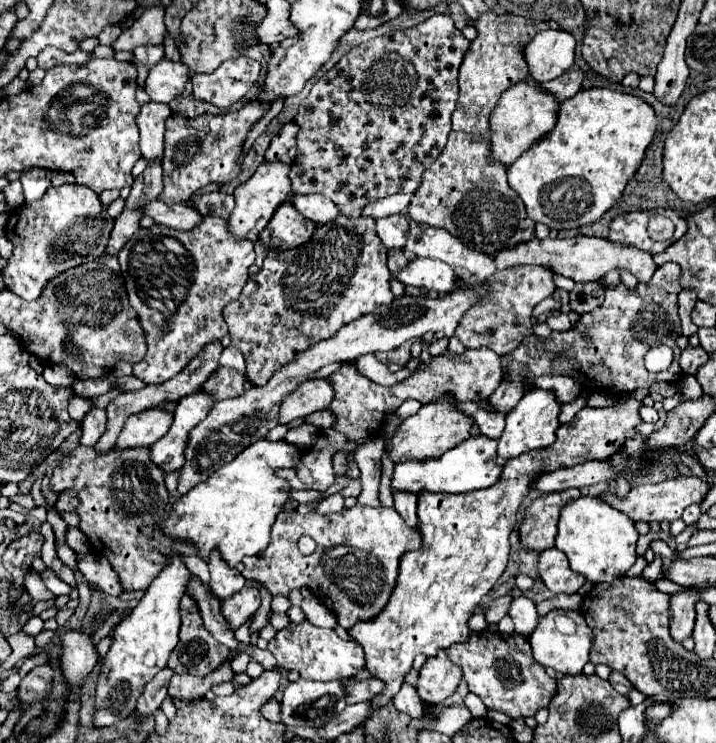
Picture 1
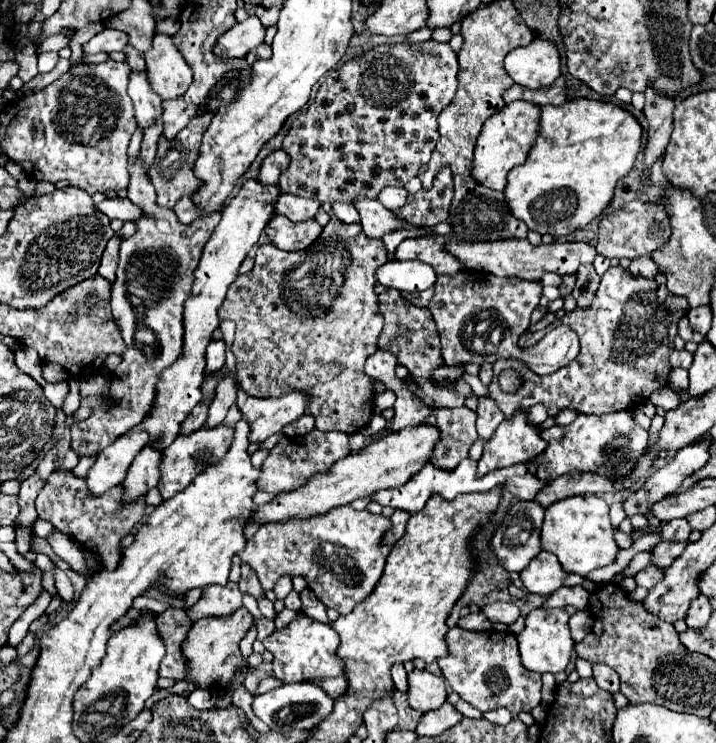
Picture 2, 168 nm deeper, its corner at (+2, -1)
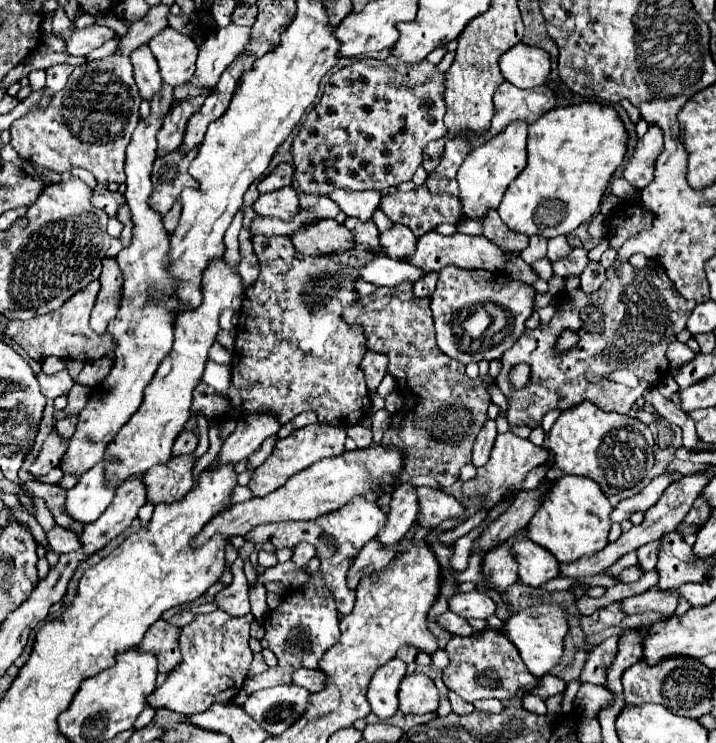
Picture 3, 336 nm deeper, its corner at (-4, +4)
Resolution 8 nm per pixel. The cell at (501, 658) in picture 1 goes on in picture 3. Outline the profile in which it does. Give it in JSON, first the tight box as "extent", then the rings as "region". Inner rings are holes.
{"extent":[443,631,537,703],"region":[[[483,631],[479,637],[451,637],[447,643],[447,655],[451,665],[443,671],[443,683],[449,691],[455,691],[465,701],[473,703],[477,699],[495,697],[499,701],[509,701],[517,695],[521,687],[537,687],[535,675],[527,671],[519,657],[515,645],[501,631]]]}

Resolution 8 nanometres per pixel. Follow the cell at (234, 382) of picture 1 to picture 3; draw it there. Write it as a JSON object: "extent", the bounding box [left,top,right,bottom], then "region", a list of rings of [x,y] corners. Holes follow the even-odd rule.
{"extent":[171,431,197,457],"region":[[[183,431],[173,445],[173,455],[171,457],[179,457],[179,453],[193,453],[195,447],[197,447],[197,437],[193,437],[193,433]]]}

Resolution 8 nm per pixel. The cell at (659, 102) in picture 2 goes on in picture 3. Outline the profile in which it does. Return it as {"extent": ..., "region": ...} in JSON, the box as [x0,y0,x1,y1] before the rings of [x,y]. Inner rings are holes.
{"extent":[623,125,663,189],"region":[[[651,125],[647,135],[637,143],[623,177],[637,189],[643,189],[653,179],[653,163],[663,149],[663,133],[659,127]]]}

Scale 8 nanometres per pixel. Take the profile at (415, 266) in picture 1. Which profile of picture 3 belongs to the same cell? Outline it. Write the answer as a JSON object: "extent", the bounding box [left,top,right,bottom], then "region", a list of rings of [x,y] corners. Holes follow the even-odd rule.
{"extent":[359,257,425,287],"region":[[[375,257],[367,261],[367,265],[359,271],[359,279],[373,283],[375,287],[393,287],[403,281],[415,283],[425,273],[405,261],[391,259],[391,257]]]}

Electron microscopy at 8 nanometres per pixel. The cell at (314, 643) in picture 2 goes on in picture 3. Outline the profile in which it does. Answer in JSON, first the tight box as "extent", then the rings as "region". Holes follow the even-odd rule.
{"extent":[245,573,339,693],"region":[[[311,573],[309,581],[301,587],[287,589],[281,597],[281,603],[277,609],[269,611],[269,615],[263,621],[265,627],[265,639],[269,641],[269,649],[279,659],[279,665],[275,669],[267,669],[261,675],[249,677],[245,681],[245,691],[253,693],[261,687],[273,687],[289,683],[289,677],[295,669],[317,669],[319,659],[323,653],[333,647],[339,641],[339,617],[335,609],[335,601],[331,599],[331,589],[323,585],[321,573]]]}

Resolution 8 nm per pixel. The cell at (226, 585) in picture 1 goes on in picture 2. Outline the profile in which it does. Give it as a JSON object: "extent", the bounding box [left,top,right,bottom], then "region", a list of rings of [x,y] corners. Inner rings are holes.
{"extent":[187,582,243,622],"region":[[[227,582],[225,586],[205,586],[199,602],[187,614],[193,622],[203,616],[227,616],[243,606],[241,600],[243,594],[235,582]]]}

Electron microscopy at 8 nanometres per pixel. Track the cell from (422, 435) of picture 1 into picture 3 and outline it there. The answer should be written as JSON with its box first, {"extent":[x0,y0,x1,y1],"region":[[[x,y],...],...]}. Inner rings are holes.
{"extent":[191,445,403,549],"region":[[[371,445],[367,449],[355,449],[345,451],[339,457],[327,457],[311,465],[309,469],[303,469],[295,473],[281,489],[265,495],[255,497],[245,503],[231,505],[223,513],[217,513],[191,541],[195,549],[199,545],[205,545],[213,535],[223,535],[227,539],[241,535],[245,537],[253,527],[273,521],[309,521],[319,515],[331,513],[339,507],[343,507],[353,495],[365,495],[367,491],[381,491],[383,483],[393,483],[393,473],[403,469],[403,455],[397,449],[383,449],[381,445]]]}

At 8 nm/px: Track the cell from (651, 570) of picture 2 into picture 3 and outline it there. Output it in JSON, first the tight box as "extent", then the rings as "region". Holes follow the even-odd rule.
{"extent":[615,567,643,583],"region":[[[627,567],[627,569],[623,569],[619,575],[615,575],[615,579],[617,579],[619,583],[633,583],[633,581],[637,581],[641,575],[643,575],[643,569],[639,569],[639,567]]]}

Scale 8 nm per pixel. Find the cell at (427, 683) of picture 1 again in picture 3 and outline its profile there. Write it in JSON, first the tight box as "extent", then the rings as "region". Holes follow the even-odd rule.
{"extent":[399,675,439,713],"region":[[[407,675],[399,685],[399,711],[431,713],[439,707],[439,691],[427,675]]]}

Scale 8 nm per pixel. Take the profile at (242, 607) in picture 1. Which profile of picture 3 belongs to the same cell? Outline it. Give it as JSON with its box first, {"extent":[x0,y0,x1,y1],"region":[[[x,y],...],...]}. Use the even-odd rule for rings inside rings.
{"extent":[147,609,253,715],"region":[[[221,609],[207,613],[207,615],[197,615],[189,625],[185,625],[181,629],[181,635],[179,635],[181,663],[179,663],[179,667],[175,667],[167,675],[165,683],[161,687],[157,687],[155,693],[151,693],[151,697],[147,697],[147,705],[151,705],[153,709],[169,709],[175,713],[191,715],[191,713],[203,713],[215,703],[229,703],[243,687],[243,679],[247,677],[249,665],[251,665],[253,653],[247,645],[251,621],[253,621],[251,613],[245,617],[231,617],[231,615],[223,613]]]}

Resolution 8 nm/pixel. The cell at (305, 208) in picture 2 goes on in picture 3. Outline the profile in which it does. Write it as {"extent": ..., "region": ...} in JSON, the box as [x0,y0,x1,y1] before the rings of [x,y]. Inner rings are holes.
{"extent":[253,187,299,219],"region":[[[283,187],[273,193],[259,195],[259,199],[253,203],[253,211],[257,215],[271,215],[281,219],[293,219],[299,213],[299,199],[297,191],[293,187]]]}

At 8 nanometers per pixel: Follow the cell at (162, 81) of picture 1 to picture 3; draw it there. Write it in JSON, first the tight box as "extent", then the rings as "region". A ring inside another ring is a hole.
{"extent":[149,27,197,87],"region":[[[165,27],[149,41],[149,47],[159,63],[161,77],[165,83],[177,87],[193,77],[197,45],[195,41],[191,41],[191,37],[171,27]]]}

